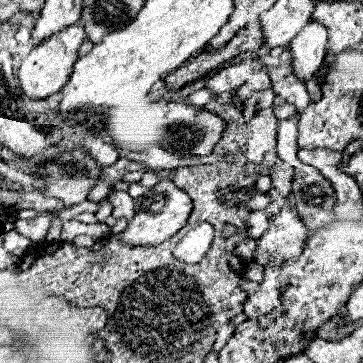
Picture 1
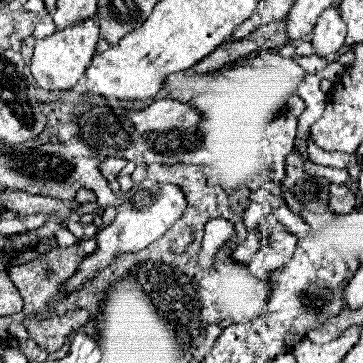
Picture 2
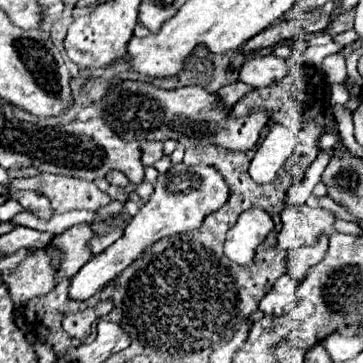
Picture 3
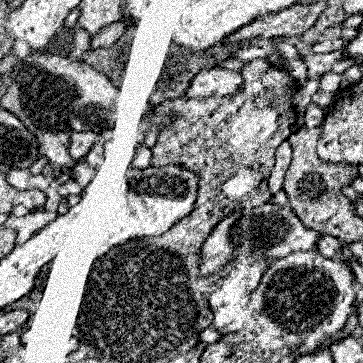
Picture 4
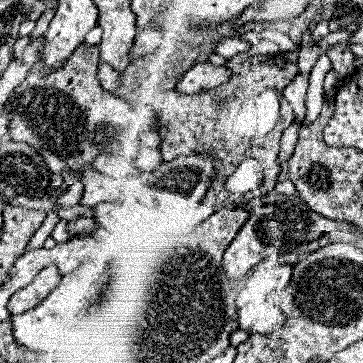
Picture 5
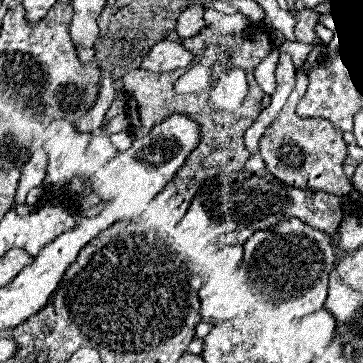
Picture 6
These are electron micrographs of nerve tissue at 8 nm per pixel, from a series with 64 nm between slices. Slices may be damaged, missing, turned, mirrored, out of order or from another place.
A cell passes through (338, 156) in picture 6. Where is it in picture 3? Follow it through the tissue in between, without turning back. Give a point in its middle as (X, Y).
(348, 178)

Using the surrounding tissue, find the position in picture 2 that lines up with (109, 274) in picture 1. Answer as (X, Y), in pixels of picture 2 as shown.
(95, 273)

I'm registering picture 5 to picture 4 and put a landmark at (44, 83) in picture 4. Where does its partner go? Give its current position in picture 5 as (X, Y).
(63, 110)

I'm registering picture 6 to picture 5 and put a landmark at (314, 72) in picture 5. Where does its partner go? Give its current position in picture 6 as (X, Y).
(281, 49)

